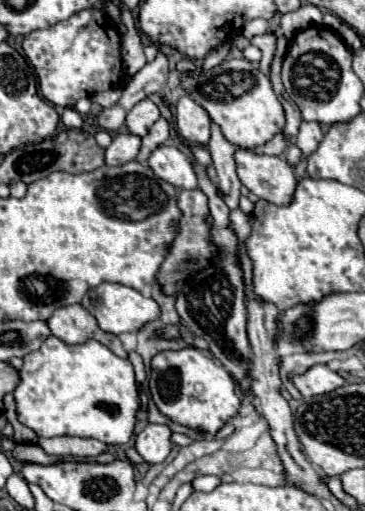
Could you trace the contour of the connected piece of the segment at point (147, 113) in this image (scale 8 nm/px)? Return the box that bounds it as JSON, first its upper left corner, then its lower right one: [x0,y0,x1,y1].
[127,97,159,137]

